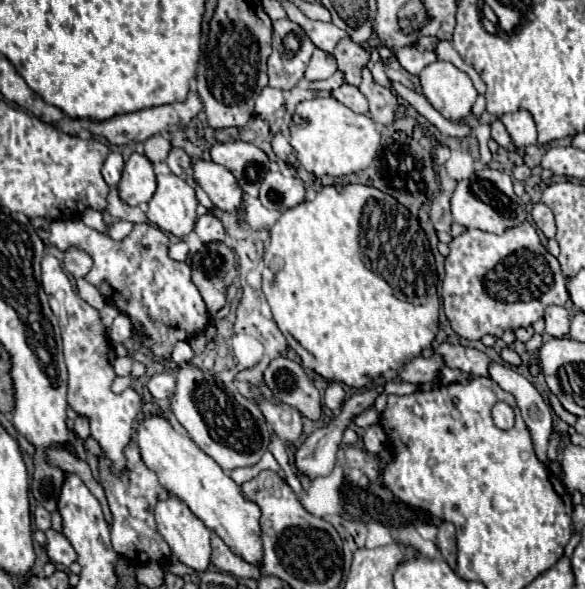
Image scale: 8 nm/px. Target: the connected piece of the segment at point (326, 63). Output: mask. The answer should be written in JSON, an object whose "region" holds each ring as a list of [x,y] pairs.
{"region":[[[316,49],[310,63],[308,63],[308,69],[304,73],[304,77],[308,81],[320,81],[320,79],[328,79],[336,73],[336,61],[330,53],[322,51],[322,49]]]}

